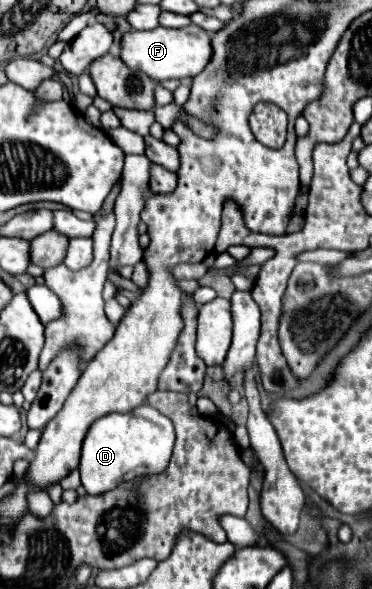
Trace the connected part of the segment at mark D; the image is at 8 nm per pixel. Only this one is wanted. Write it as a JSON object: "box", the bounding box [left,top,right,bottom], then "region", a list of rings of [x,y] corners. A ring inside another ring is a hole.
{"box":[78,404,174,494],"region":[[[142,404],[140,408],[134,408],[132,412],[126,414],[112,412],[108,416],[102,416],[90,426],[82,442],[82,456],[78,466],[82,486],[86,488],[88,494],[102,494],[130,478],[162,472],[172,456],[172,446],[174,446],[172,422],[148,404]]]}

